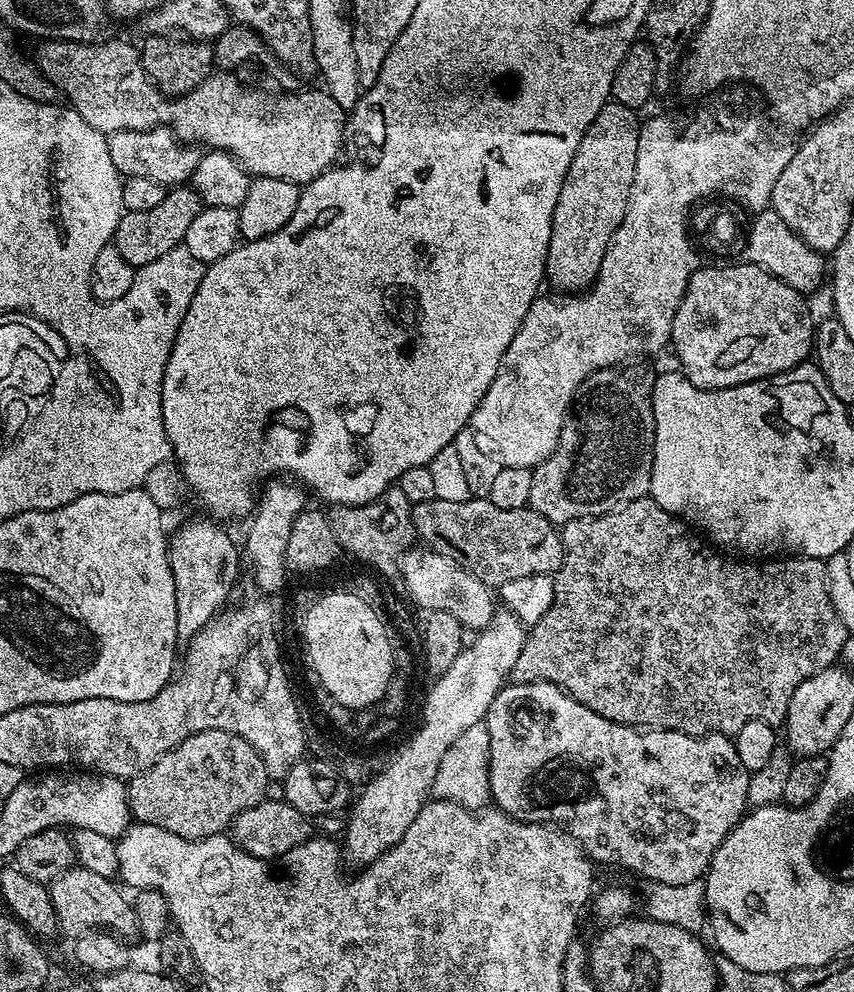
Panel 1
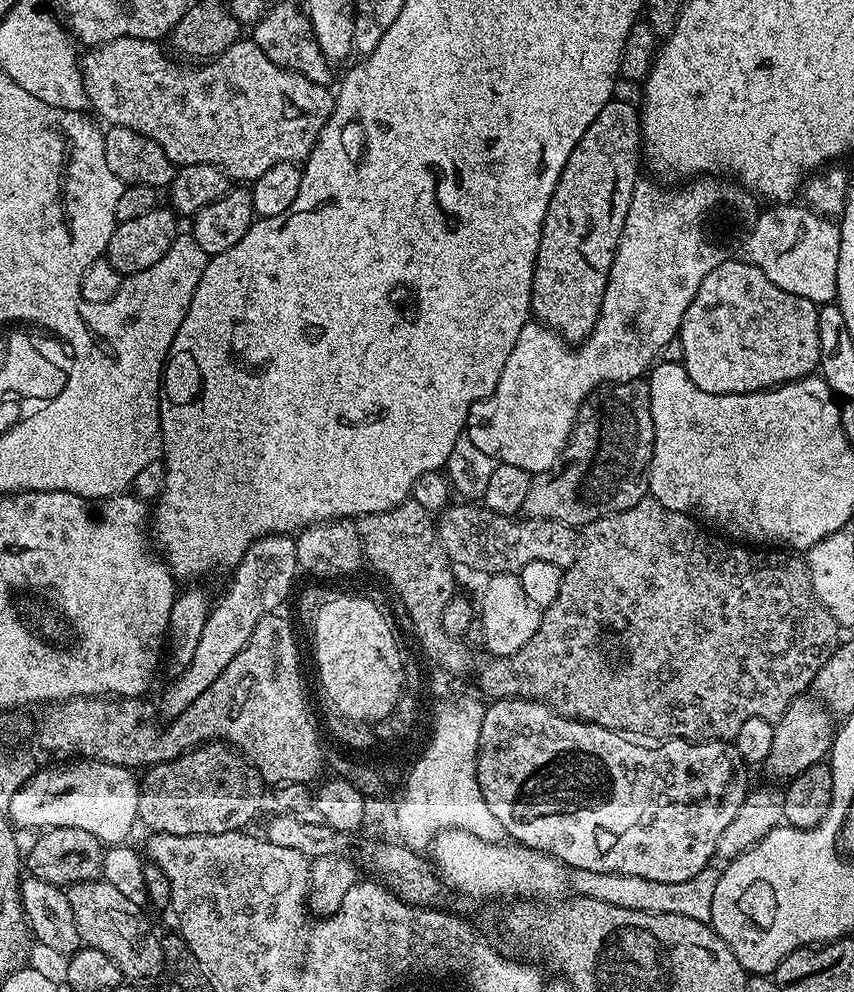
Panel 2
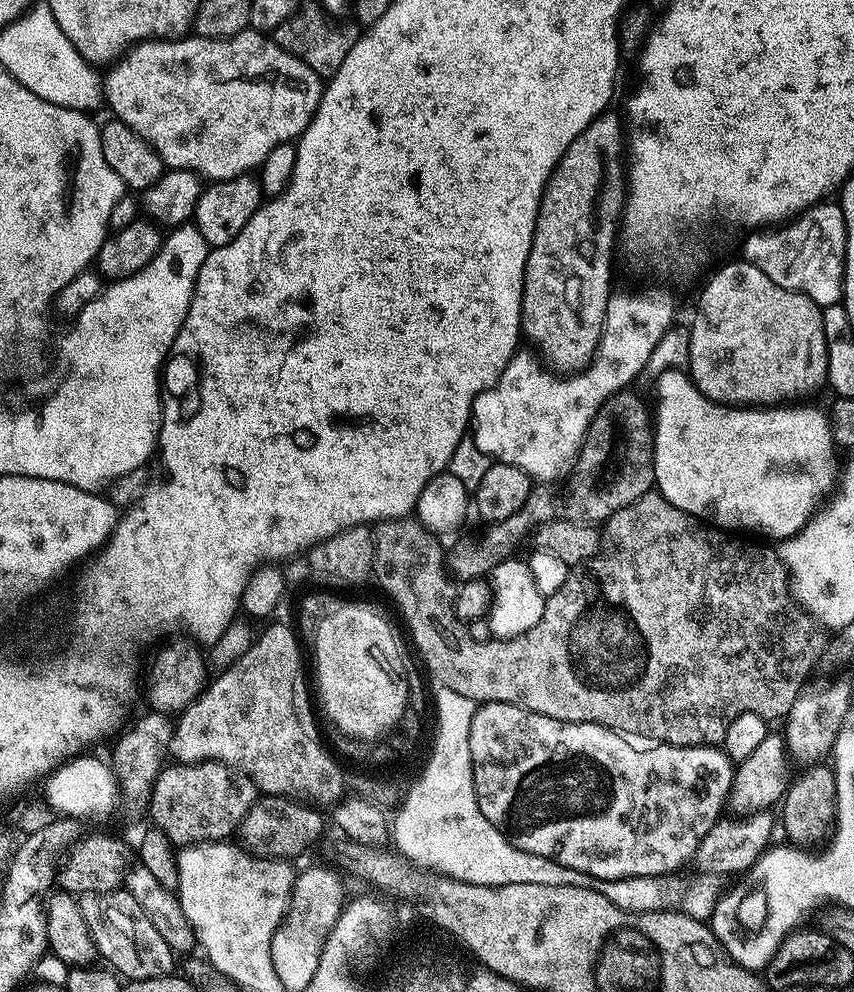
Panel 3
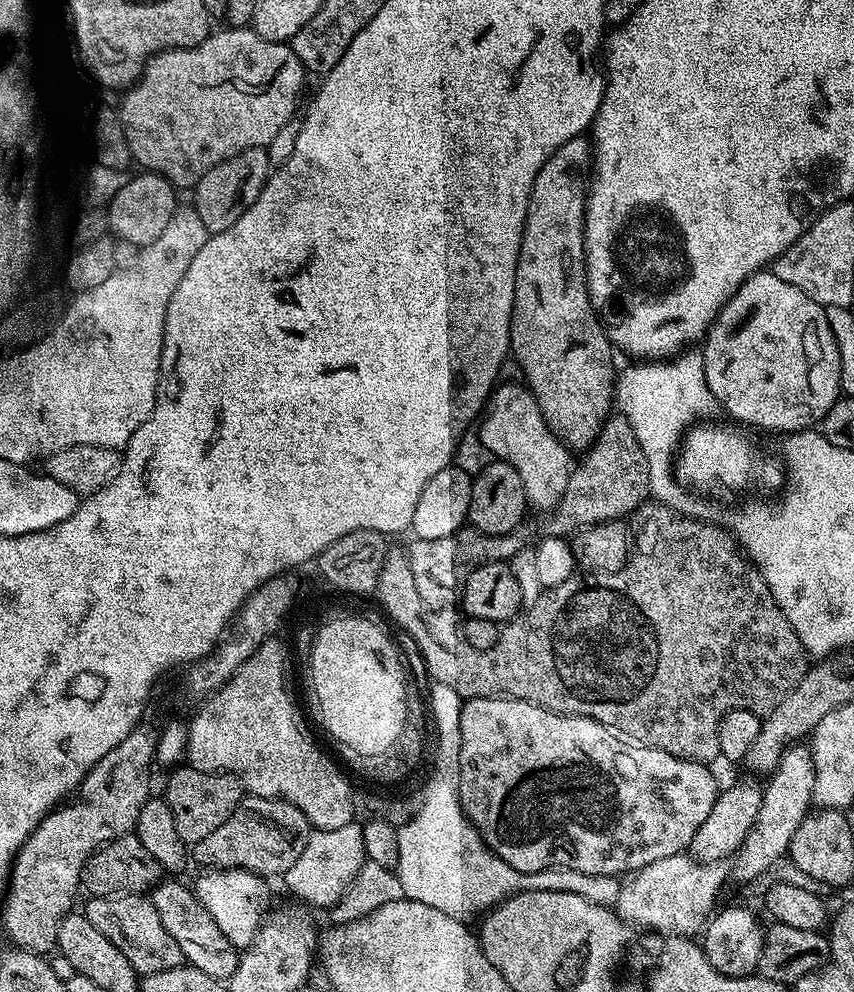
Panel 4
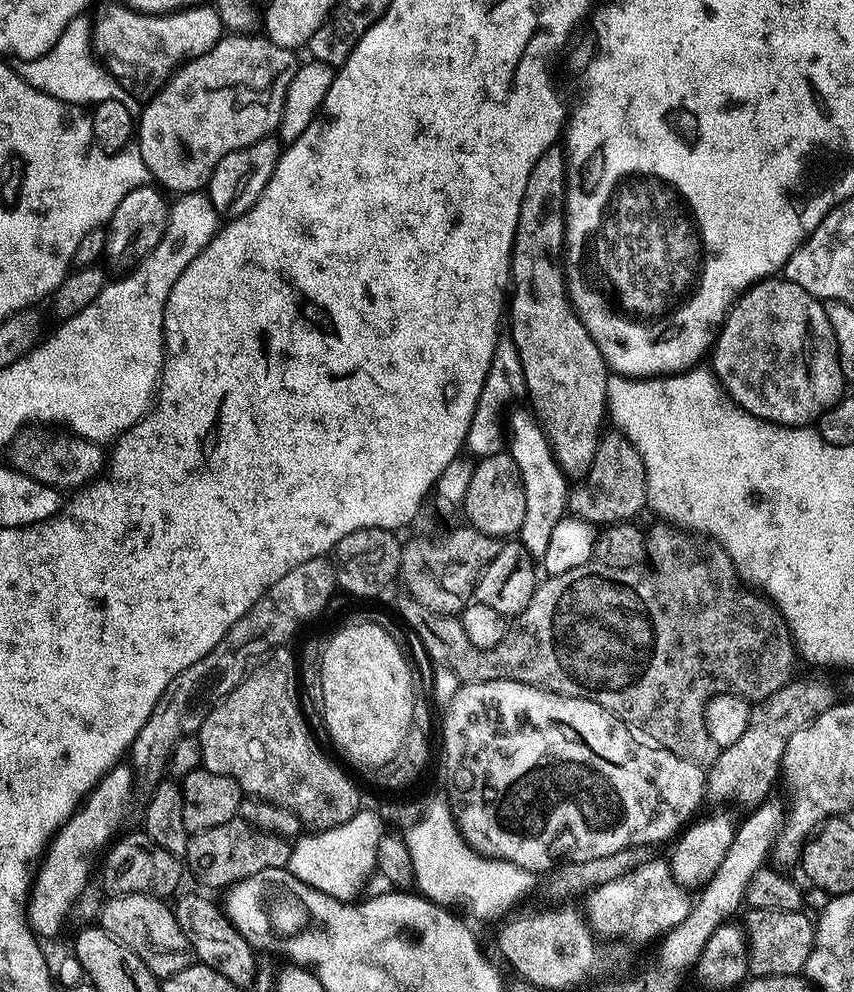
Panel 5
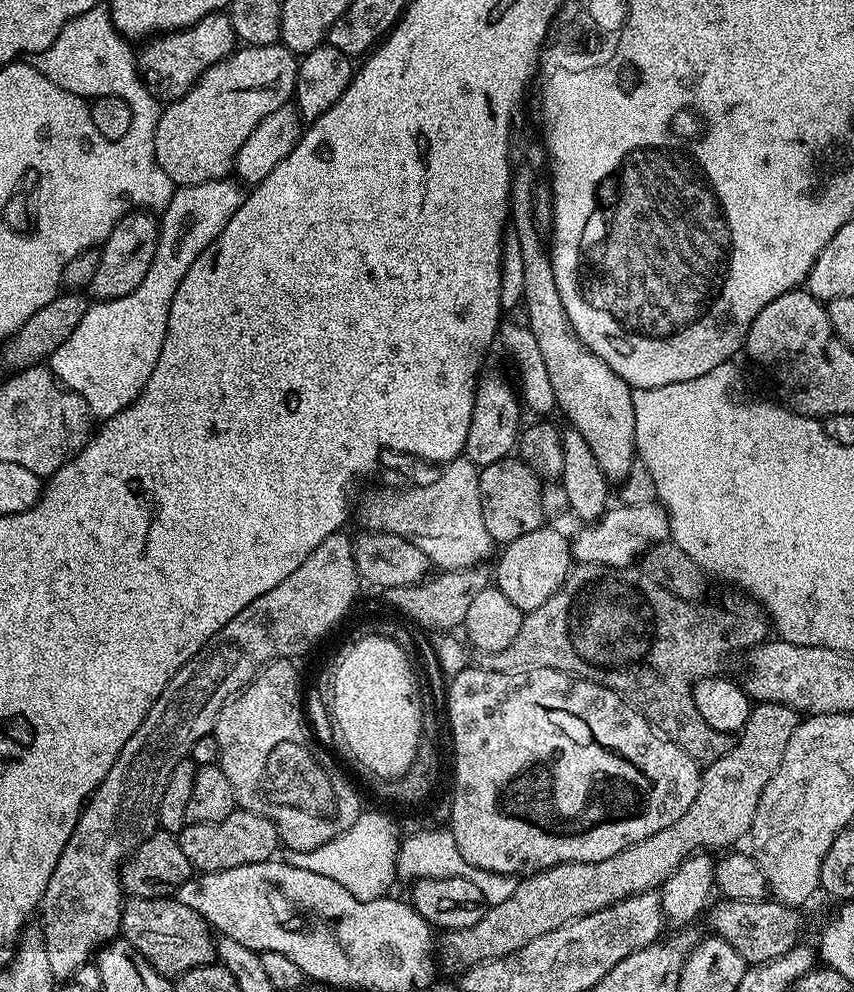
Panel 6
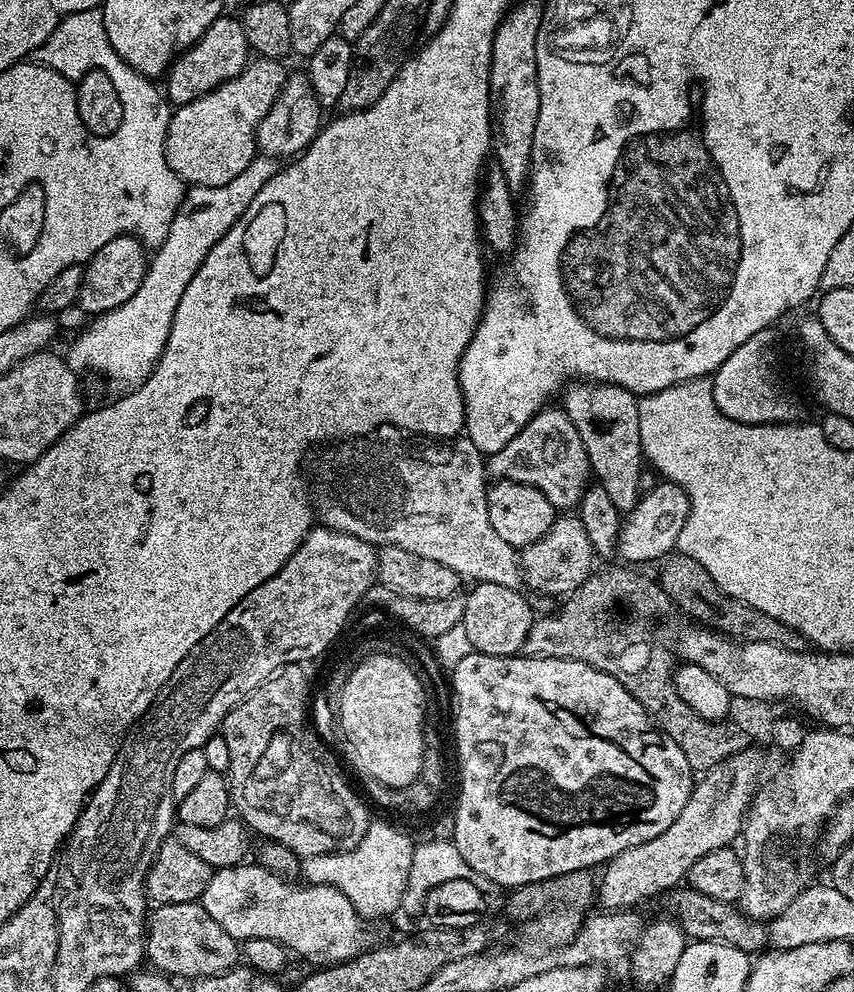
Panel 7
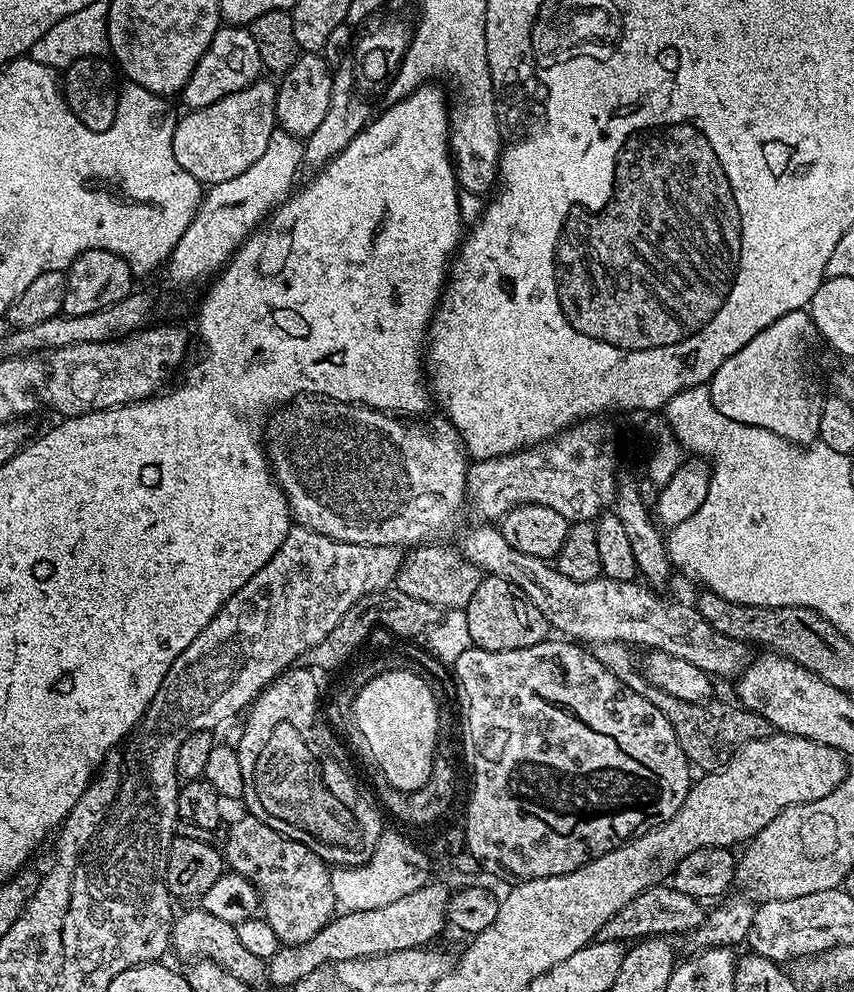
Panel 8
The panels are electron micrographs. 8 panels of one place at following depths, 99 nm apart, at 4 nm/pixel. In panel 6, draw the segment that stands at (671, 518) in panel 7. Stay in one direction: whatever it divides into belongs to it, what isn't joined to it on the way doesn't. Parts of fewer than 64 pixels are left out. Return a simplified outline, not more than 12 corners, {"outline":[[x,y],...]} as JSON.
{"outline":[[663,504],[609,507],[571,537],[573,561],[627,568],[669,539]]}

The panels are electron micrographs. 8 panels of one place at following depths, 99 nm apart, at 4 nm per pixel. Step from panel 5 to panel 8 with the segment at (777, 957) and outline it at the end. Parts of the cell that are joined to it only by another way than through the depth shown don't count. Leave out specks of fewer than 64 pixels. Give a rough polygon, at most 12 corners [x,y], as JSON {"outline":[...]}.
{"outline":[[661,882],[626,902],[599,939],[672,938],[705,905]]}

